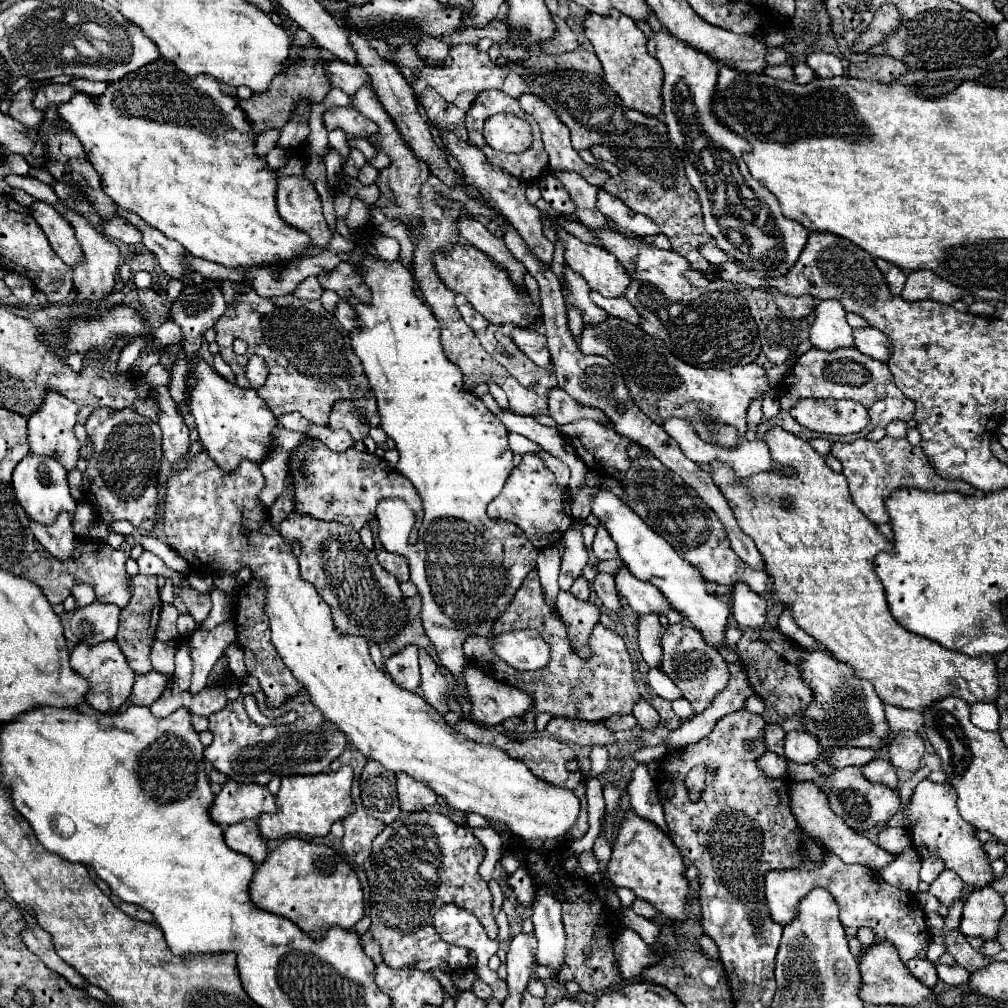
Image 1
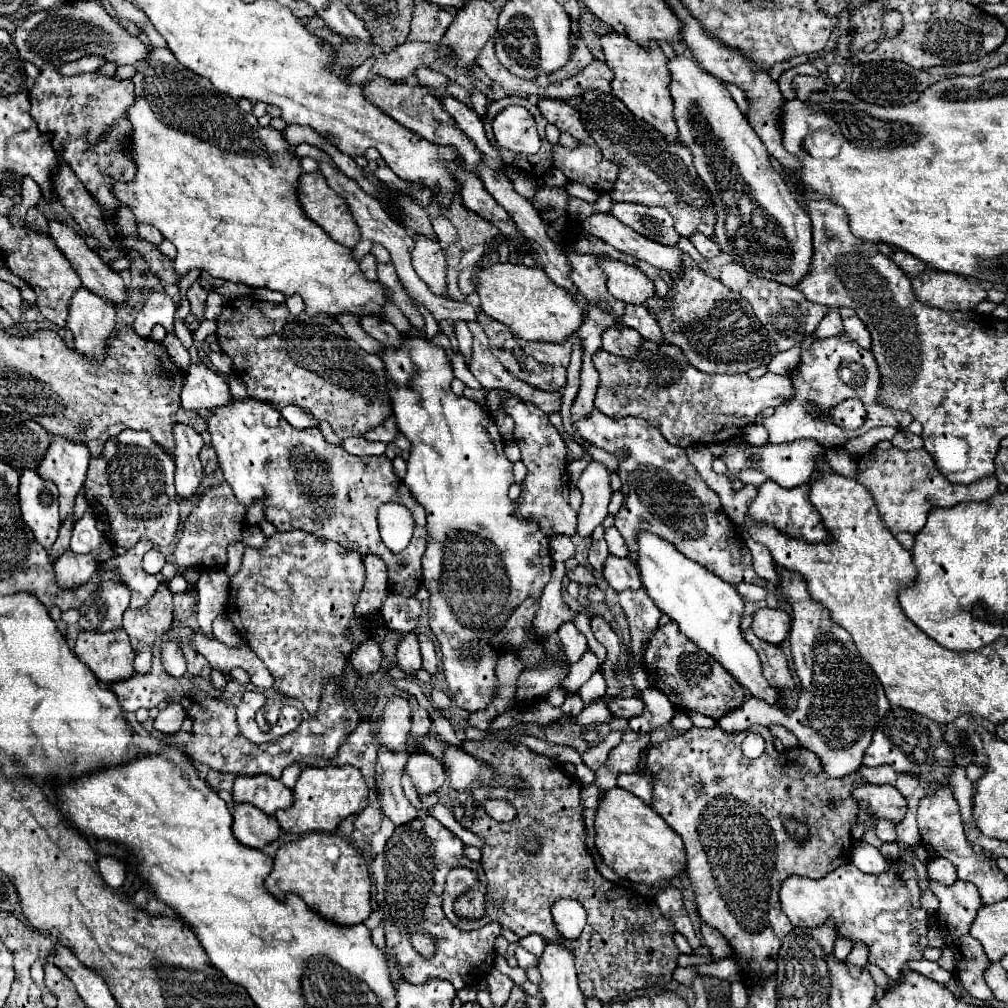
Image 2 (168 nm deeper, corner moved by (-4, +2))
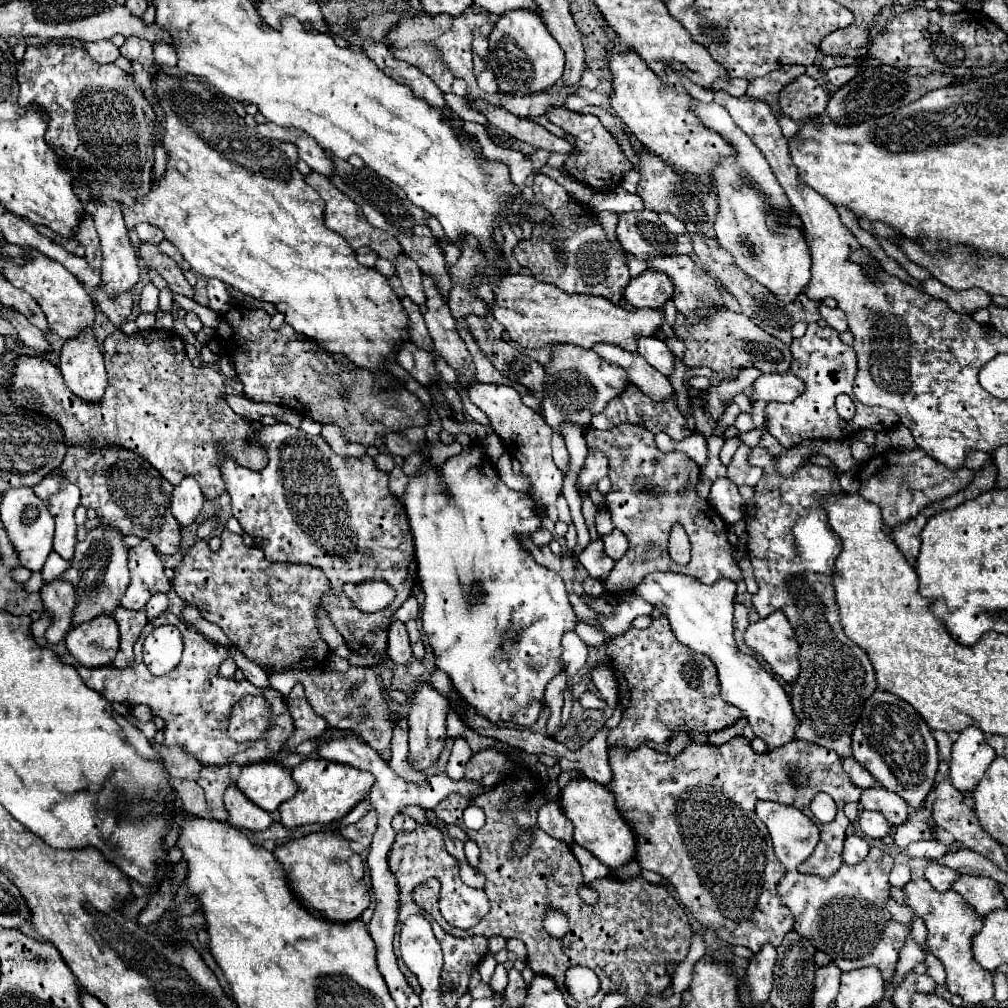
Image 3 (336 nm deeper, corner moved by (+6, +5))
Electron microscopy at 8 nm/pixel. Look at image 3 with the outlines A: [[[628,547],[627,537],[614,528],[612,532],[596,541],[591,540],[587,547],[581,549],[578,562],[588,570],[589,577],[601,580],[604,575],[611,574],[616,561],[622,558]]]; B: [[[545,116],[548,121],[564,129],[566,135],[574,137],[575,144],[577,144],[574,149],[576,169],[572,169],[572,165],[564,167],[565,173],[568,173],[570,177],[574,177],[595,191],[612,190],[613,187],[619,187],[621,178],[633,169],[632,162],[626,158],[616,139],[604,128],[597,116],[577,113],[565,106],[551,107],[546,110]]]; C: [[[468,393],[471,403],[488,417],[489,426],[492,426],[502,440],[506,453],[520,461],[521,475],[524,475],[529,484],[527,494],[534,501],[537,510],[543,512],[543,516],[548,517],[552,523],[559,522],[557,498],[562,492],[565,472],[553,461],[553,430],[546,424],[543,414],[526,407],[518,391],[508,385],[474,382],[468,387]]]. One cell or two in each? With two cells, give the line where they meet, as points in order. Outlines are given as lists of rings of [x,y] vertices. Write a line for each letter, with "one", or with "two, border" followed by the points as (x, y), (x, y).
A: two, border (601, 538), (604, 552), (615, 561)
B: one
C: one

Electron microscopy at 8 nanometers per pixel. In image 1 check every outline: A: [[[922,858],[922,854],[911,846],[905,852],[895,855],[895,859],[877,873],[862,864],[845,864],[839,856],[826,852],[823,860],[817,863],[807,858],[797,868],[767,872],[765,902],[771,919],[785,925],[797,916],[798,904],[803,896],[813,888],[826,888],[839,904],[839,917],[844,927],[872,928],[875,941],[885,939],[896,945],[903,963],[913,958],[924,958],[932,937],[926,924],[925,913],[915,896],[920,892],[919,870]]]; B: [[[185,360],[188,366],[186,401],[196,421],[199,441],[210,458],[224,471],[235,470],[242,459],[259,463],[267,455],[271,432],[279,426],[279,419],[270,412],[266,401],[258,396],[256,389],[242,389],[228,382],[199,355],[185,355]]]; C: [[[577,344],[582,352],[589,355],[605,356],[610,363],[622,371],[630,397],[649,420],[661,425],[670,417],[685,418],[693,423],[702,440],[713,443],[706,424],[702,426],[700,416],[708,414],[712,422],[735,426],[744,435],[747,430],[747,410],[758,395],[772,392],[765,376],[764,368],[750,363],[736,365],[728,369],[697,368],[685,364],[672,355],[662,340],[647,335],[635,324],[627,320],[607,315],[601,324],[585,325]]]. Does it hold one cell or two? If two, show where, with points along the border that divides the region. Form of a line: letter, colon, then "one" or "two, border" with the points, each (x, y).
A: two, border (878, 875), (888, 883), (914, 895)
B: one
C: one

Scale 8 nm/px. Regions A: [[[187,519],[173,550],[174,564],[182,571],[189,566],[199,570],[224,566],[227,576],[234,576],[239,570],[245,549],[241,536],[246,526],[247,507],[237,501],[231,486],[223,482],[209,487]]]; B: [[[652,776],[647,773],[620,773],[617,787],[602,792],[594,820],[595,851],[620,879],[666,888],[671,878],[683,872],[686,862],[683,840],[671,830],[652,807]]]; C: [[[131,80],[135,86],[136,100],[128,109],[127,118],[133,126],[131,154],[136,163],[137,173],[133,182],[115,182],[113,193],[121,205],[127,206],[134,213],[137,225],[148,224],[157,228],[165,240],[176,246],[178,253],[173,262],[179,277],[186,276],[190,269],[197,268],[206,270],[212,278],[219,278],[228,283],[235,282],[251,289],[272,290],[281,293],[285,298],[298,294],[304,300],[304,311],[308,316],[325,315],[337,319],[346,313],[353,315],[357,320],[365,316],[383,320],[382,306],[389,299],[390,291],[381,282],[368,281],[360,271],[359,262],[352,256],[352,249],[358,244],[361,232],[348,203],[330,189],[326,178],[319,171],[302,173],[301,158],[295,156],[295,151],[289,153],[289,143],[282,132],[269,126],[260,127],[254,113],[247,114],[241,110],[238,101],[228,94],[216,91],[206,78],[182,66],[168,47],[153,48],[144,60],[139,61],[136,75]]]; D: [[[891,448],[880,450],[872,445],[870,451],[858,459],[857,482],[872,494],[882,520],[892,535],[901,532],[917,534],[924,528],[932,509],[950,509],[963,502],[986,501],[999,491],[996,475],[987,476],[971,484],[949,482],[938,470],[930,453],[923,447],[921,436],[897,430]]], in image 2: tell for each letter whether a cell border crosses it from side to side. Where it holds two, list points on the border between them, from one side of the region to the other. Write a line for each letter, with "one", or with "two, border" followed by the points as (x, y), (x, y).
A: two, border (240, 541), (232, 541), (226, 547), (226, 562), (224, 566)
B: two, border (617, 787), (622, 787), (651, 805)
C: two, border (303, 173), (298, 178), (297, 191), (301, 208), (332, 238), (351, 249)
D: two, border (892, 446), (894, 445), (905, 450), (923, 447)

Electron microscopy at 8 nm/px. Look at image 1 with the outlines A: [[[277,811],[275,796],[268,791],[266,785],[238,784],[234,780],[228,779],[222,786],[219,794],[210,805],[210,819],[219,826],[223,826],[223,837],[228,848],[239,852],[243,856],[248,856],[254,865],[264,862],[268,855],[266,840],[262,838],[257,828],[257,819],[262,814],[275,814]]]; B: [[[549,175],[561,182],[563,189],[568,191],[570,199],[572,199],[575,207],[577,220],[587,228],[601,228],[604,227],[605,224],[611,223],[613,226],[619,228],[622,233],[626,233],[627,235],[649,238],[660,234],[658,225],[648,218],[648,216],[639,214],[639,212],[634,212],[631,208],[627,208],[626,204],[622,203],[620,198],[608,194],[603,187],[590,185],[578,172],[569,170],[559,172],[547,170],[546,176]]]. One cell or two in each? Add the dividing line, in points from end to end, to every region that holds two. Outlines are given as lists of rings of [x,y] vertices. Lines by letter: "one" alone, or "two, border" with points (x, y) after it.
A: two, border (256, 821), (254, 819), (246, 819), (231, 823), (224, 828)
B: two, border (599, 187), (596, 194), (596, 206), (609, 222)

